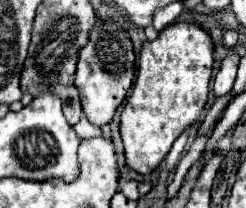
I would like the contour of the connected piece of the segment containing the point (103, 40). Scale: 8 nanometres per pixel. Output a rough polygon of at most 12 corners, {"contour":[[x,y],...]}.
{"contour":[[97,20],[75,86],[91,124],[111,122],[131,88],[127,32]]}

